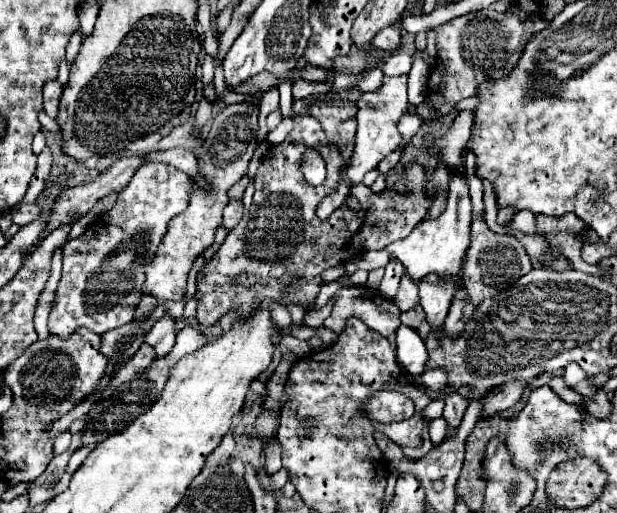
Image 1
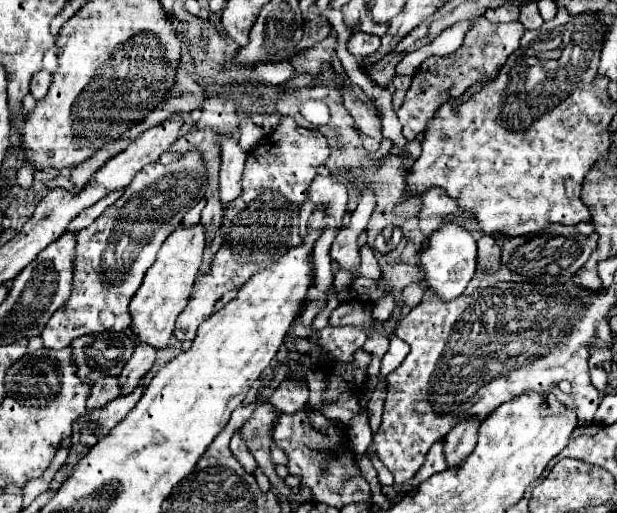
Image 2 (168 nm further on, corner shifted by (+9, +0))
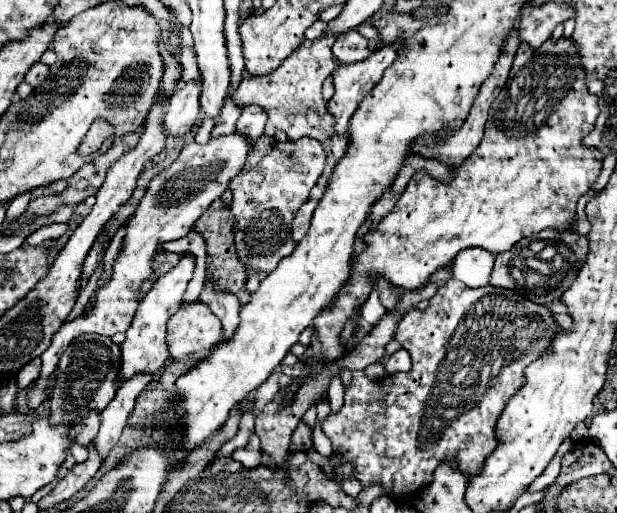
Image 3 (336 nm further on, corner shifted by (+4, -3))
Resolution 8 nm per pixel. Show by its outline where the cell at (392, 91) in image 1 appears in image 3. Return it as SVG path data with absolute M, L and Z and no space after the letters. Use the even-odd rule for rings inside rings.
M307 200L307 202L303 204L303 208L297 212L297 216L295 216L295 220L293 220L293 226L291 226L291 238L293 238L295 244L301 242L303 236L307 234L309 224L311 224L311 214L313 214L315 206L317 206L317 200Z

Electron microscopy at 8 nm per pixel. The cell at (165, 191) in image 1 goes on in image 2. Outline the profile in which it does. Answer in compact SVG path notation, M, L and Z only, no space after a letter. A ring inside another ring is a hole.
M188 151L182 155L180 161L162 165L146 165L136 173L132 183L126 187L124 195L110 205L90 227L82 229L76 235L76 259L74 259L74 279L72 279L72 293L62 309L58 309L42 331L44 345L50 349L62 349L72 343L72 339L88 333L102 333L102 331L126 331L132 323L128 305L132 295L138 291L144 273L156 259L158 249L162 247L164 239L176 229L182 217L204 197L208 187L206 169L200 159L200 153Z

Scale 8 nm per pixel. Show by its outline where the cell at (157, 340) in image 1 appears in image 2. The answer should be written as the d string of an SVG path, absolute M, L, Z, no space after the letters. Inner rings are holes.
M138 343L134 349L134 355L130 357L130 361L124 365L122 373L120 373L120 383L122 383L122 393L130 393L140 379L152 369L156 359L156 349L148 343Z

